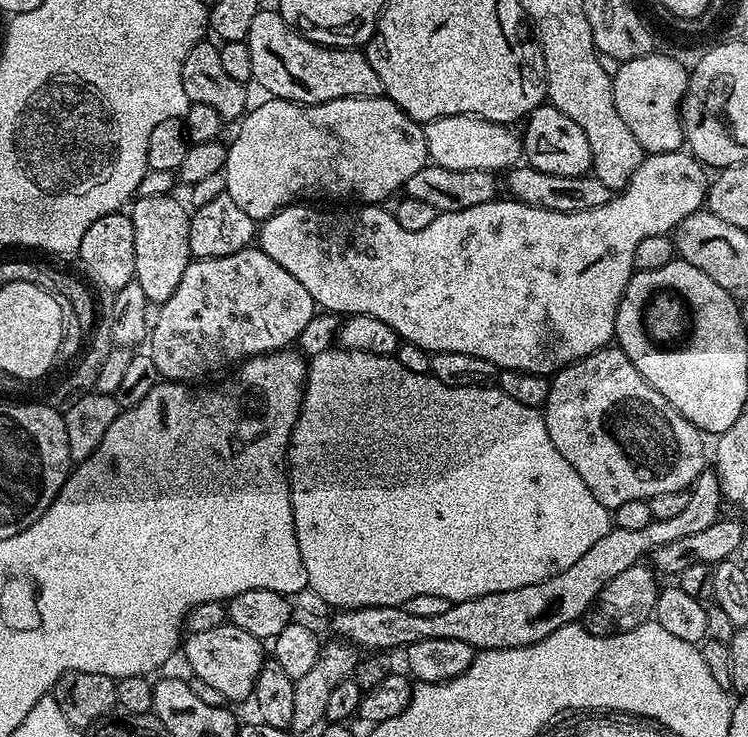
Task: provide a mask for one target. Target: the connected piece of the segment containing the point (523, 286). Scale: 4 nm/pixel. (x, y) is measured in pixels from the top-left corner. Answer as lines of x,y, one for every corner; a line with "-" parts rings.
681,150
667,152
666,154
645,155
638,170
628,180
628,185
611,200
594,210
581,212
551,212
545,208
531,208
528,204
519,204
511,198
497,198
486,202
482,206
470,206
470,210
457,212
442,212
437,214
430,226
418,233
404,230
397,217
387,212
384,206
360,206
357,212
323,212
323,207
313,206
308,202
289,204
287,208
280,208
275,214
263,221
258,228
258,246
267,256
274,258
282,270
290,270
302,286
312,296
312,301
324,310
341,308
344,314
357,316
373,316
386,326
395,330
401,341
422,346
429,354
437,352
453,352
454,354
474,354
474,358
486,358
498,370
510,372
529,372
539,376
551,377
553,374
566,367
568,364
578,362
599,348
609,347
616,335
616,315
618,306
622,302
622,294
630,282
638,242
642,238
663,236
680,227
686,217
705,207
710,176
705,165
701,164
691,152

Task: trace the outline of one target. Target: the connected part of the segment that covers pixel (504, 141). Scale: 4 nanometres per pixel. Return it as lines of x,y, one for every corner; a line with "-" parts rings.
443,116
427,121
423,129
428,159
438,168
482,170
496,174
499,168
511,169
519,161
516,159
522,156
521,137
517,133
515,136
509,125
481,120
478,116

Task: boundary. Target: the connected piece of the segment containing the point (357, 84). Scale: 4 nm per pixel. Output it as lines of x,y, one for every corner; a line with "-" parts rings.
261,7
250,25
247,46
250,50
252,80
277,100
293,100
295,104
321,104
347,96
379,96
384,87
370,66
367,55
355,48
327,48
307,40
291,28
279,11

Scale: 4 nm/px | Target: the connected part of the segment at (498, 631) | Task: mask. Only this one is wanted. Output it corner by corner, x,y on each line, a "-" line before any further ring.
705,470
701,472
696,483
692,485
687,493
682,510
677,517
669,520
655,520
646,526
642,526
642,530
626,530
625,528
613,527
605,536
598,538
598,542
594,542
594,546
590,546
590,550
586,550
586,554
582,554
582,558
578,558
578,562
574,562
572,566
566,566
566,570
562,570
542,582
534,582
534,586
522,586
518,590
502,590
501,592
486,594
478,598
458,600
449,603
448,609
444,613
434,614
434,618
411,616
407,621
409,623
407,638
404,629
394,628
396,612
393,608
349,608
340,610
333,615
336,617
332,620
332,628
340,635
337,637
348,639
356,646
361,646
360,644
362,644
368,647
368,650
386,650
384,648
388,646
396,648
401,646
402,648
406,643
413,644
419,640
429,640
430,638
458,638
460,642
466,642
471,645
474,650
530,646
534,642
542,642
542,638
554,634
554,630
558,630
562,626
577,623
585,615
588,608
591,607
593,601
596,600
596,596
602,590
602,586
606,582
610,582
610,578
618,578
618,574
622,574
622,570
630,570
630,566
639,563
644,557
655,552
656,549
666,546
678,538
686,538
686,534
698,534
698,530
706,530
706,526
714,526
714,522
721,519
722,512
720,512
720,507
725,507
725,504
724,496
720,493
720,477
715,471

